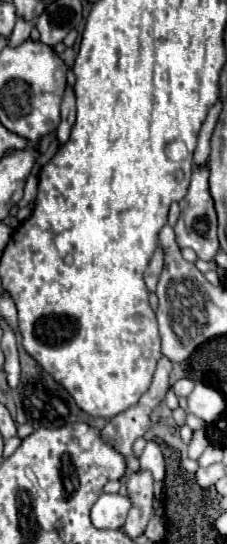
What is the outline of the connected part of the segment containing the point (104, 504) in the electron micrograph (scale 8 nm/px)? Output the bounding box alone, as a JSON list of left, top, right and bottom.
[92,494,132,528]

